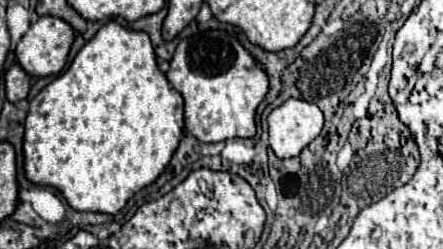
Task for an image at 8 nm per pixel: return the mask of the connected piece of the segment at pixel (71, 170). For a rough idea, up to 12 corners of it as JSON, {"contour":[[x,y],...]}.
{"contour":[[107,21],[31,101],[23,171],[115,215],[169,163],[183,99]]}

